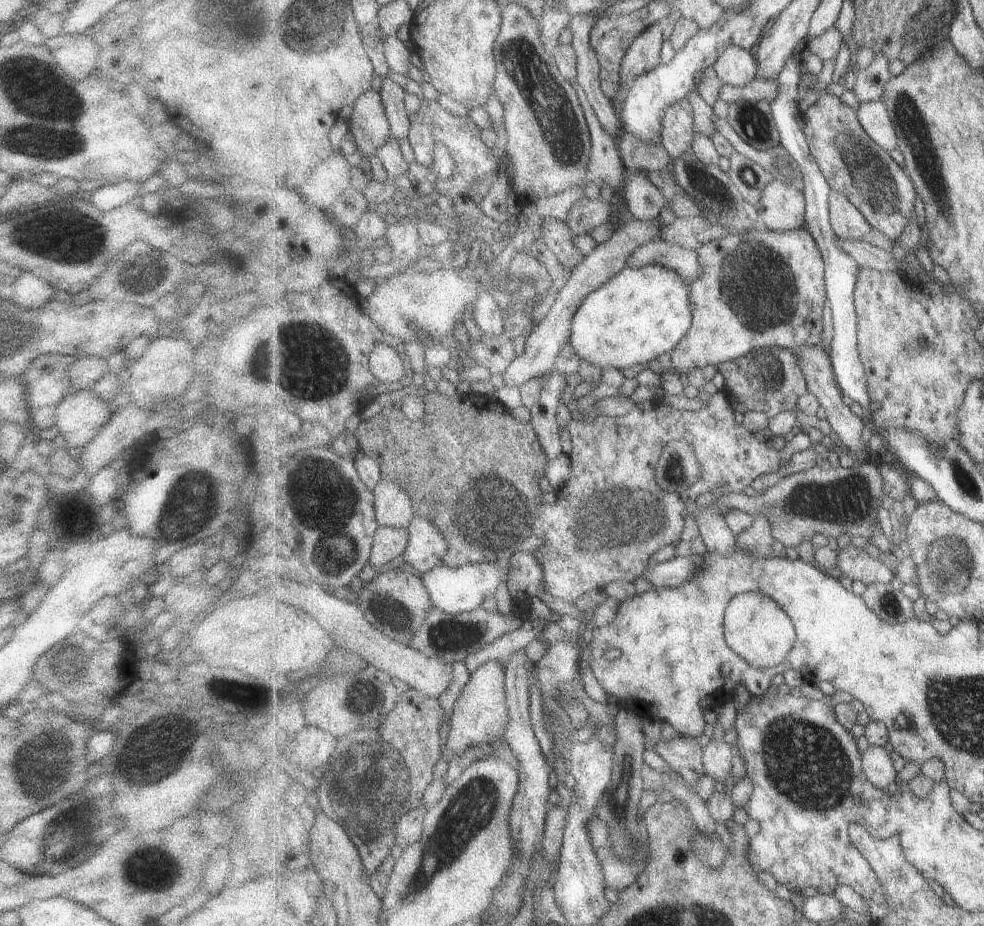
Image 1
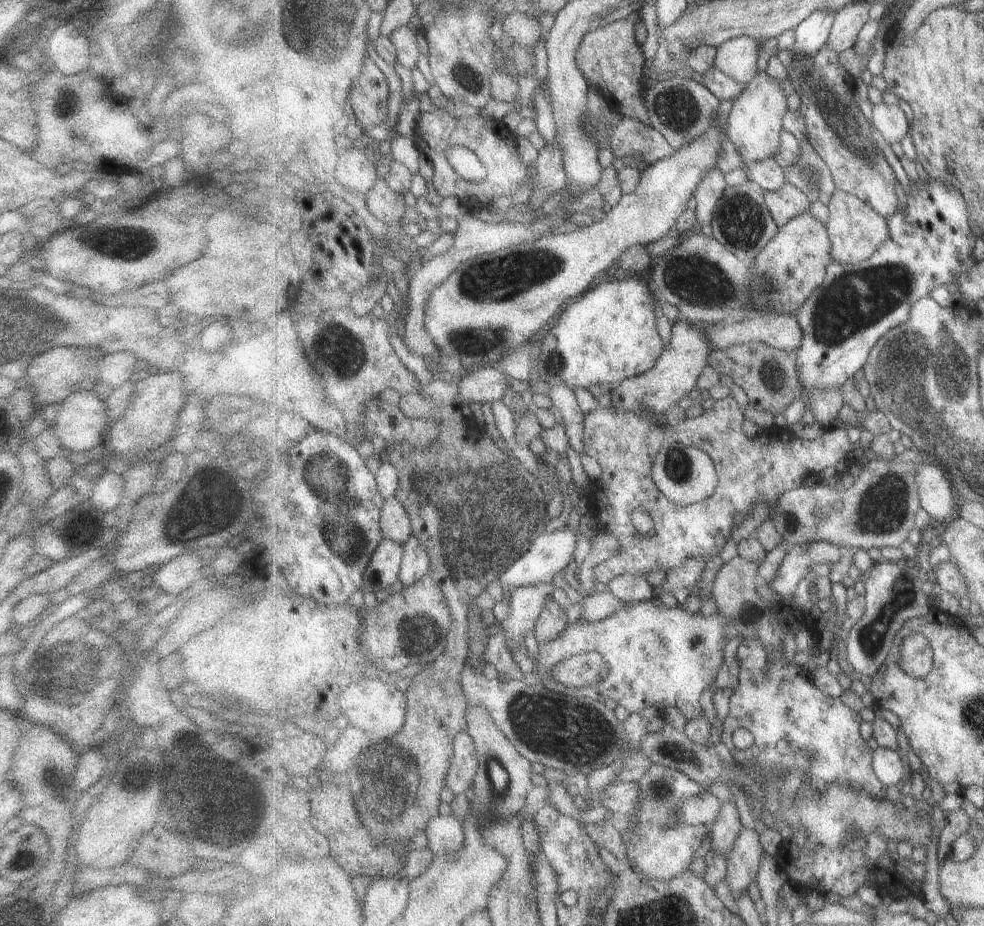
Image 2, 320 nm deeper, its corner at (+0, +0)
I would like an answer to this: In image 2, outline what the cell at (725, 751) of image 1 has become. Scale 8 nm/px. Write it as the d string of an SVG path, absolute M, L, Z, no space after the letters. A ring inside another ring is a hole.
M733 801L724 802L723 808L712 824L710 832L712 850L729 858L742 828L739 810L737 810L735 803Z

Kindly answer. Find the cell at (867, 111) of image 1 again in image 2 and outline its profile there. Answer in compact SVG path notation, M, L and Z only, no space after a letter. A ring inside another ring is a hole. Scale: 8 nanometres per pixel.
M883 101L873 103L871 121L879 134L890 144L901 142L910 132L909 120L903 108Z

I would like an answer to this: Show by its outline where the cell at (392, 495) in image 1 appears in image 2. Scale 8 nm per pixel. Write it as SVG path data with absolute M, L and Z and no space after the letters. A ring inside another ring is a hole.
M392 496L385 501L380 516L380 527L385 539L391 539L402 545L413 535L408 510L396 496Z

